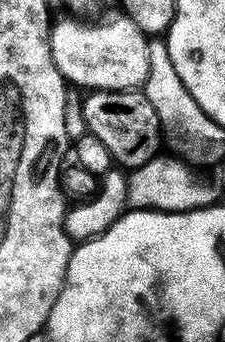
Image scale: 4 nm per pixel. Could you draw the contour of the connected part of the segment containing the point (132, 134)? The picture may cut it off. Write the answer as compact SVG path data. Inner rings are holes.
M93 90L86 96L89 97L81 104L81 120L89 127L86 128L88 135L99 138L122 169L132 170L147 163L151 151L148 142L141 140L141 132L149 128L151 109L144 93L141 90Z

